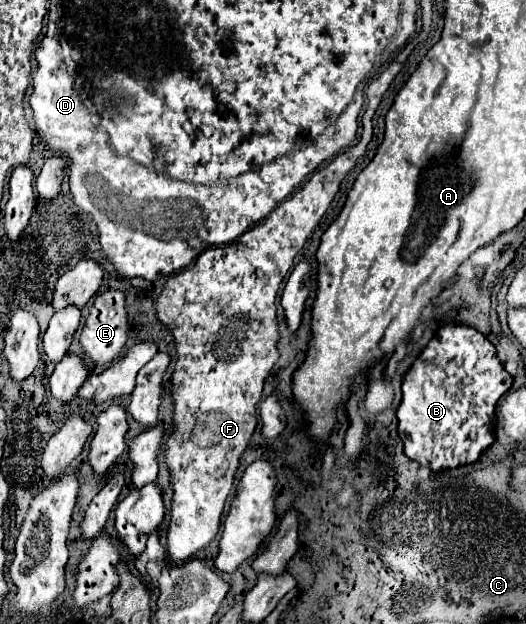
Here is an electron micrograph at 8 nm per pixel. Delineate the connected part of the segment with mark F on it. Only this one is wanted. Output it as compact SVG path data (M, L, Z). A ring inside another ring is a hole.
M418 39L408 40L388 69L366 89L364 133L360 141L324 169L316 171L288 201L278 205L264 223L246 231L230 245L210 247L192 267L176 273L156 299L158 319L176 339L178 361L172 375L176 431L166 441L166 463L172 471L174 499L166 549L170 561L186 561L206 547L220 529L224 503L232 491L242 453L248 449L258 425L258 403L264 379L278 361L280 327L276 319L276 295L280 283L294 267L296 253L330 207L344 175L364 155L372 139L372 117L382 95L402 71Z

